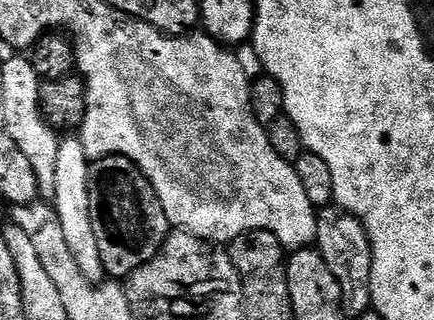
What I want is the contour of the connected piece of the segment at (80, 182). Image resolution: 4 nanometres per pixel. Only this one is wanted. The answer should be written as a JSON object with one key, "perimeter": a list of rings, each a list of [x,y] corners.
{"perimeter":[[[75,135],[64,136],[59,142],[57,155],[56,197],[53,208],[58,211],[59,218],[66,223],[63,239],[68,250],[74,251],[78,269],[90,281],[98,282],[102,278],[104,268],[101,251],[97,251],[97,239],[93,239],[93,223],[89,219],[88,168],[89,158],[85,156],[82,140]]]}

